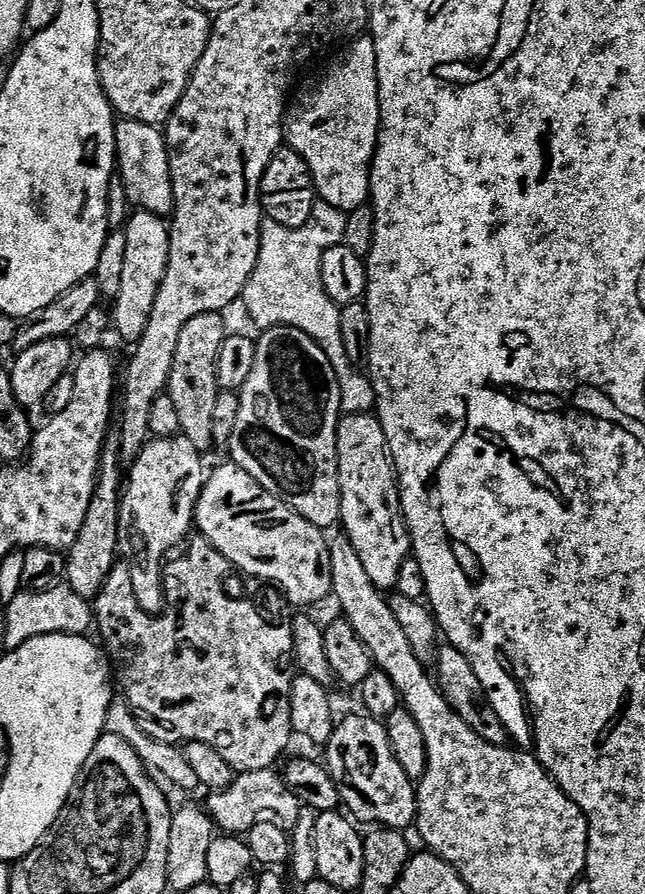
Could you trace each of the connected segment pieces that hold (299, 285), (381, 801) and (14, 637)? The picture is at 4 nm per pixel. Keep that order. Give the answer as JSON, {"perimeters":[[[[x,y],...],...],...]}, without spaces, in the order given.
{"perimeters":[[[[317,203],[312,217],[301,228],[287,228],[278,222],[265,219],[260,231],[258,266],[244,288],[242,304],[248,307],[257,329],[276,328],[285,324],[316,336],[332,332],[333,341],[342,338],[341,305],[335,304],[326,294],[322,282],[322,258],[326,250],[344,243],[346,215],[329,204]]],[[[359,715],[348,716],[333,727],[332,737],[326,745],[327,770],[340,787],[343,807],[357,821],[365,820],[368,826],[407,829],[407,824],[409,827],[415,821],[418,811],[417,785],[396,757],[387,727],[377,717]]],[[[59,582],[50,589],[40,591],[21,590],[6,606],[4,616],[5,649],[11,650],[22,646],[30,638],[64,632],[68,636],[83,636],[94,624],[94,608],[84,600],[67,582]]]]}

